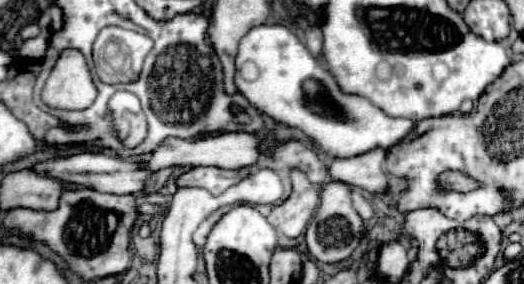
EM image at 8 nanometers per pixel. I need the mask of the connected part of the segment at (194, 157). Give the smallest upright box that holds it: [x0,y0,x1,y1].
[143,133,259,173]

